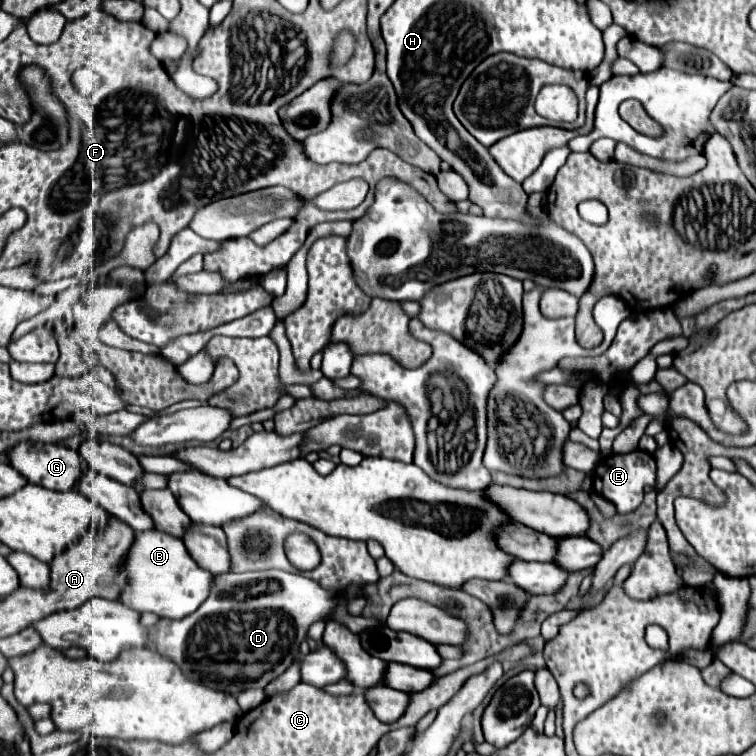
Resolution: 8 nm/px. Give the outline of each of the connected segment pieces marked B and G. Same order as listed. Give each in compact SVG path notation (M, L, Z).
M157 530L137 532L129 548L129 556L125 556L125 576L129 576L129 588L125 588L125 596L121 596L125 606L173 620L189 616L207 600L213 578L189 556L183 540L165 536L165 532Z
M19 444L13 452L7 452L9 464L23 472L25 480L31 484L41 484L49 490L73 490L79 476L83 474L81 458L67 446L61 444Z

